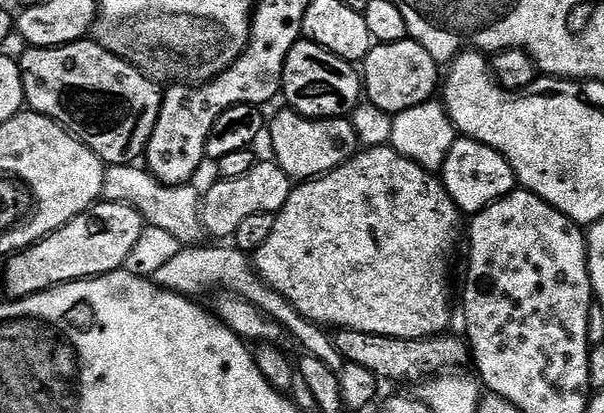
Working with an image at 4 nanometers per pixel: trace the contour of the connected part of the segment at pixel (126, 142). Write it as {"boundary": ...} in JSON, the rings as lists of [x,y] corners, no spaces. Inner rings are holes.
{"boundary":[[[93,39],[74,41],[68,45],[58,45],[56,49],[27,47],[23,56],[18,60],[18,63],[19,70],[23,73],[23,96],[26,104],[30,106],[34,112],[39,113],[41,116],[47,116],[49,119],[56,121],[57,124],[63,126],[68,132],[74,134],[75,137],[79,138],[79,140],[86,144],[88,148],[93,150],[106,166],[129,165],[138,162],[140,158],[146,154],[147,144],[153,135],[153,127],[157,123],[159,109],[163,105],[163,93],[161,92],[160,86],[152,81],[150,77],[146,77],[136,65],[130,65],[125,59],[121,59],[117,55],[105,51]]]}

